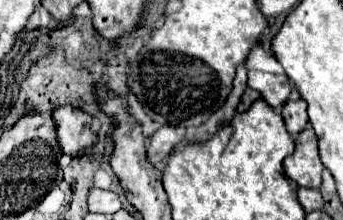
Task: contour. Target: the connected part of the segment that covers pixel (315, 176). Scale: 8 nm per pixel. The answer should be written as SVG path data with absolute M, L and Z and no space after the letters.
M304 129L296 139L294 153L284 161L284 171L300 187L318 189L322 185L322 161L318 157L318 137Z

